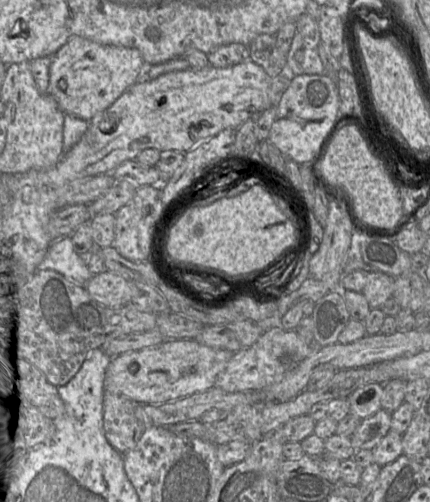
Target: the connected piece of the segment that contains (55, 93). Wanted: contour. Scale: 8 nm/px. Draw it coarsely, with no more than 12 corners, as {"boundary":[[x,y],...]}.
{"boundary":[[73,36],[48,95],[90,121],[136,83],[136,48]]}

